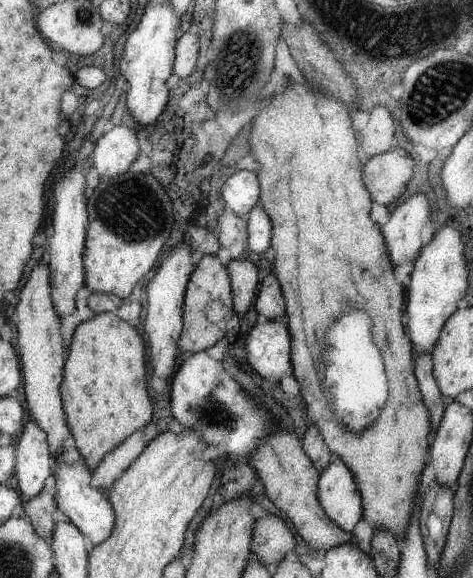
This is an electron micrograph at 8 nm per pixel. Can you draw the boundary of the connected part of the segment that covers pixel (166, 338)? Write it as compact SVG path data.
M183 241L167 257L161 259L159 270L149 281L146 287L147 292L147 313L145 313L145 332L149 339L149 361L153 375L161 379L169 379L175 373L177 365L177 339L183 333L183 313L184 313L184 295L187 293L188 282L191 281L192 271L196 269L193 263L193 251L191 247Z

